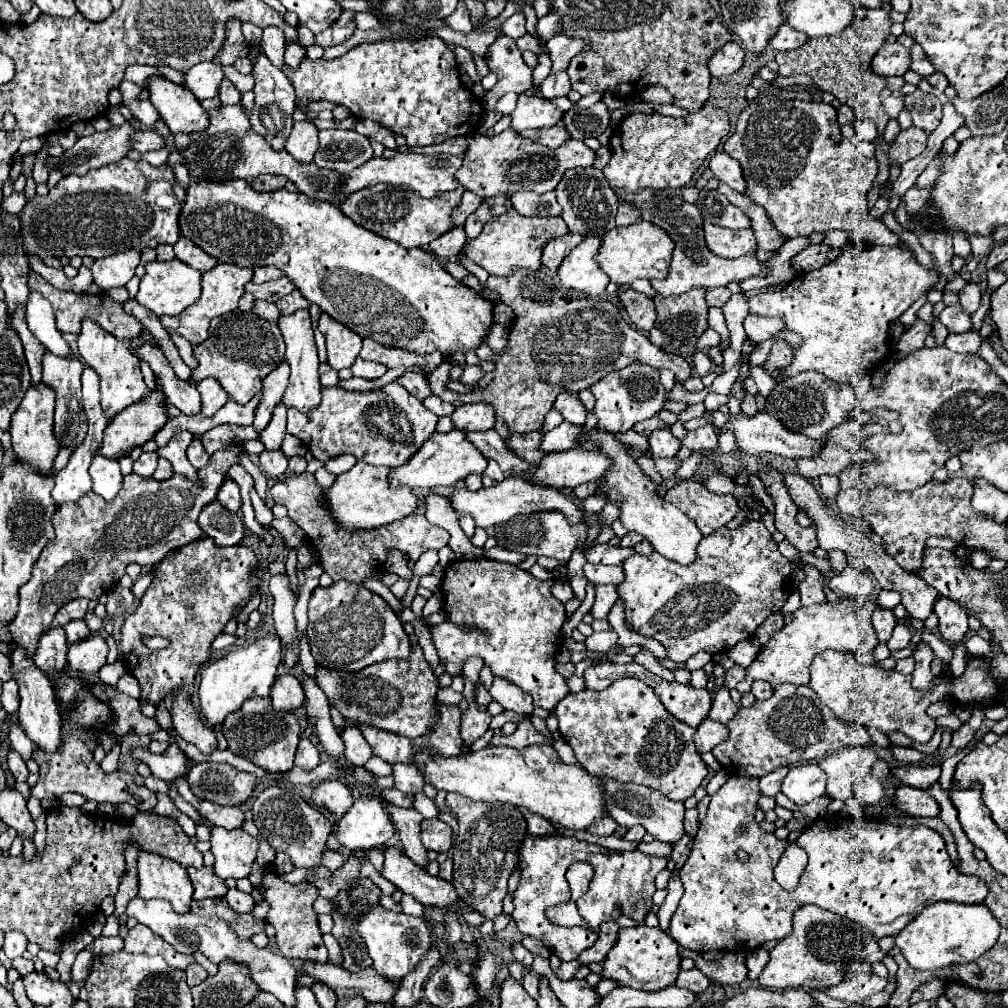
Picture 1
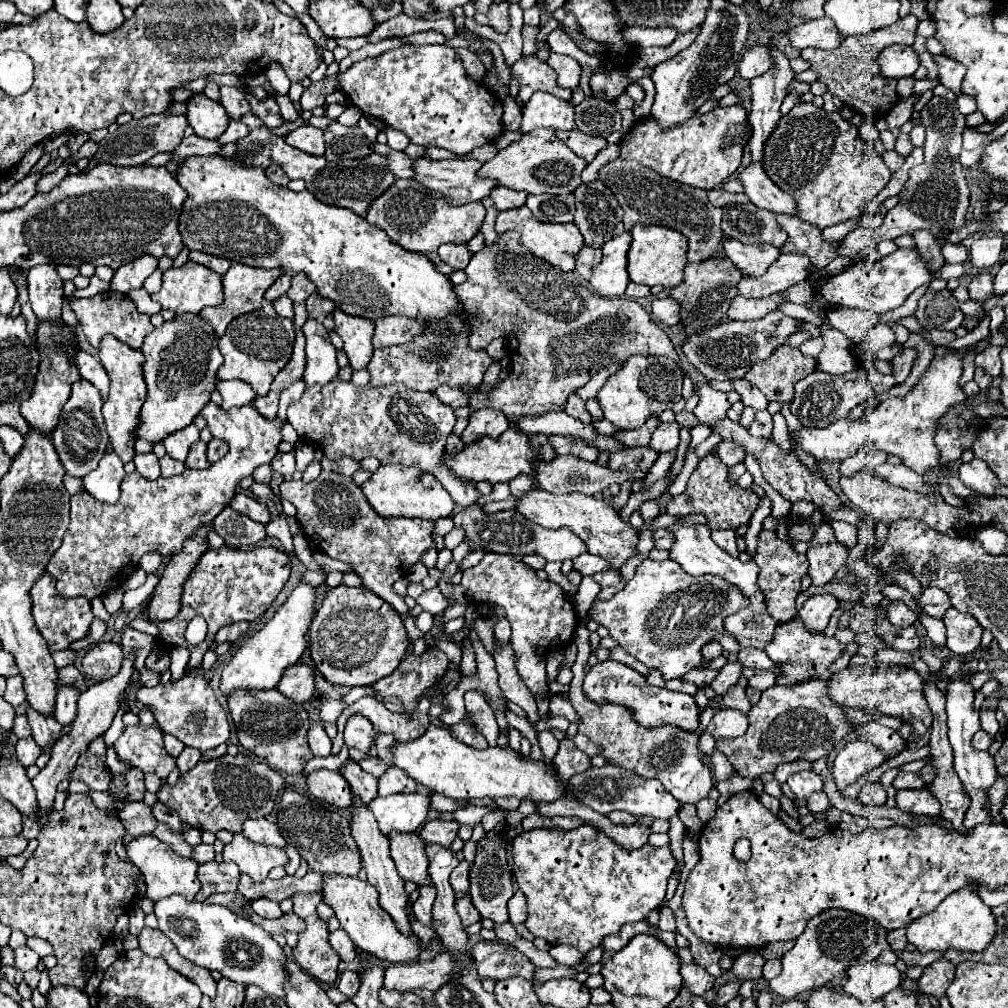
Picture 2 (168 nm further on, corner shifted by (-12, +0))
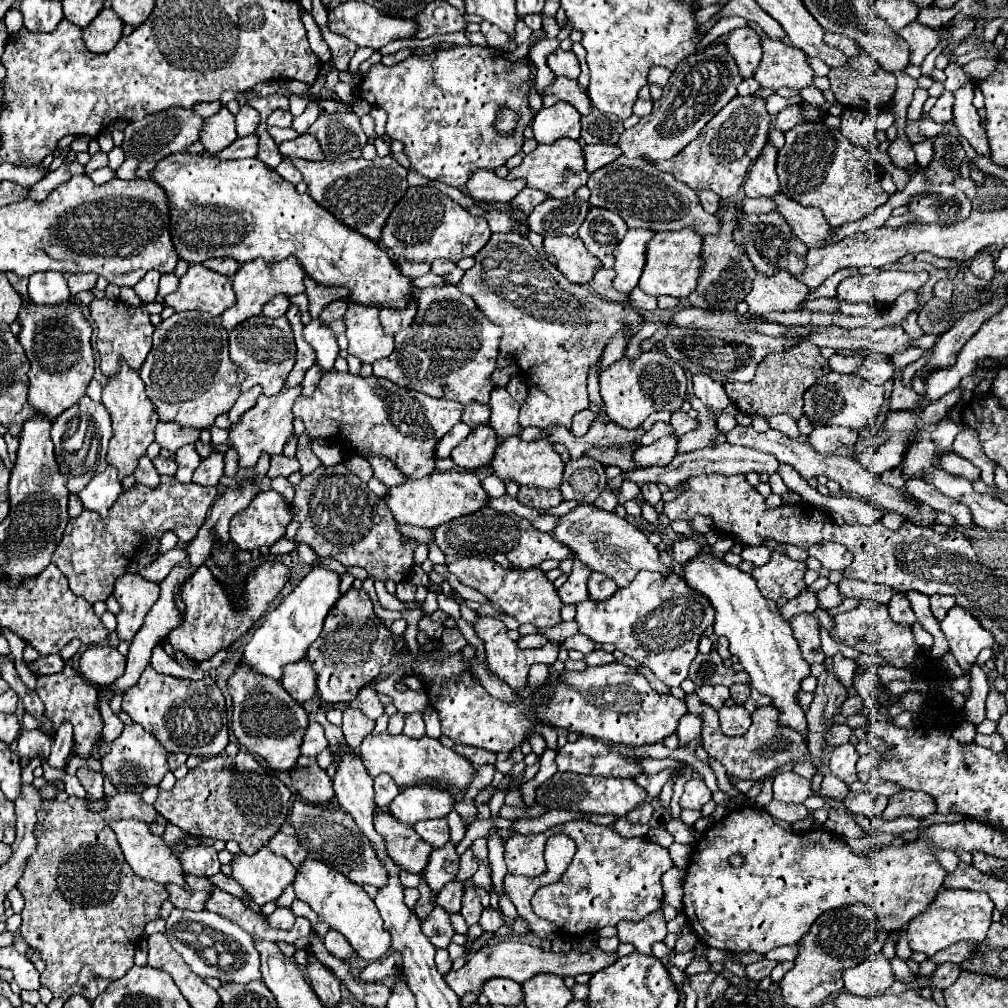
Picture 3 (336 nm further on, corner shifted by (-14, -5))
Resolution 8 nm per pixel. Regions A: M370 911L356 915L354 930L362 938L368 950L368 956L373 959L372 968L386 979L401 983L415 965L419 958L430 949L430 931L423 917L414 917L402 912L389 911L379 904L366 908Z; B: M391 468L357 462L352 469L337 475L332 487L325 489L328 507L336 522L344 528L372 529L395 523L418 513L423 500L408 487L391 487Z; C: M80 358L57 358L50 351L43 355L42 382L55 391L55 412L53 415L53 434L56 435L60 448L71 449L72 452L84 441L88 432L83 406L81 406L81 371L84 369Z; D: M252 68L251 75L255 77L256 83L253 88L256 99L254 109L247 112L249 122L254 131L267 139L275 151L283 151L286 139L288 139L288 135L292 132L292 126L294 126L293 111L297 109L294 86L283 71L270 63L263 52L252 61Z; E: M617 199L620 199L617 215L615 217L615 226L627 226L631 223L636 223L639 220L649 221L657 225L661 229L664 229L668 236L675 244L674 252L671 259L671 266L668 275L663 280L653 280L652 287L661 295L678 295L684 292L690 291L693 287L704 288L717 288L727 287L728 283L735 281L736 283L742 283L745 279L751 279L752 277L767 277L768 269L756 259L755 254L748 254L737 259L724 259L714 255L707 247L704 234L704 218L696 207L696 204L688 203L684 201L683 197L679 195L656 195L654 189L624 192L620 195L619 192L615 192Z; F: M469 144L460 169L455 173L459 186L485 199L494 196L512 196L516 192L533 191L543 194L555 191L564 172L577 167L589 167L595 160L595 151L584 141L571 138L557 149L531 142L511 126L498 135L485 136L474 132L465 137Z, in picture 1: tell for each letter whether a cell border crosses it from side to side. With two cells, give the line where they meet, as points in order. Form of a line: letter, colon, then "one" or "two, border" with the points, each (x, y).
A: one
B: one
C: one
D: one
E: two, border (620, 201), (622, 200), (632, 205), (638, 211), (639, 219)
F: one

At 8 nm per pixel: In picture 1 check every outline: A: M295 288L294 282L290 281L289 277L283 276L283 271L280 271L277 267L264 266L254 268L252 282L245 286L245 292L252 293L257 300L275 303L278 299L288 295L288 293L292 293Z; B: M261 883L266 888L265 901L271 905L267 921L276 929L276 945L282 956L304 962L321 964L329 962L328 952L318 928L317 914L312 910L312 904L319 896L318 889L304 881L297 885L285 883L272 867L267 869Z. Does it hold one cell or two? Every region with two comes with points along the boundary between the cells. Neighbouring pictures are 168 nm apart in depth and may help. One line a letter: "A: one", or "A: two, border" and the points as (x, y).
A: two, border (282, 276), (271, 281), (252, 282)
B: one

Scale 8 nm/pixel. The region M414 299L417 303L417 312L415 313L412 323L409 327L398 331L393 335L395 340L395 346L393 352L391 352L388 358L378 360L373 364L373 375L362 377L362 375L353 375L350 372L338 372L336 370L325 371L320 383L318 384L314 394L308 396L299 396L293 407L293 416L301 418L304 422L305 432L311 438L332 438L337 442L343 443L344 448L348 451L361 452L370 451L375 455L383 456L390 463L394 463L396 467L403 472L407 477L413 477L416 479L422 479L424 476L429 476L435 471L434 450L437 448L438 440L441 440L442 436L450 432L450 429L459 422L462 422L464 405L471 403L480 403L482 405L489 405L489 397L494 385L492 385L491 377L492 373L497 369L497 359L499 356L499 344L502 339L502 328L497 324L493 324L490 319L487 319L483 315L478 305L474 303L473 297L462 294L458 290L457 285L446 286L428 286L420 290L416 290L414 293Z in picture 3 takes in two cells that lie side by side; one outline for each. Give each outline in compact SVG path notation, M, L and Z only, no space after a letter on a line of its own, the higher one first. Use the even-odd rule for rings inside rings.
M457 285L428 286L414 293L417 312L409 327L393 335L395 346L388 358L378 360L373 364L373 376L386 378L409 390L422 392L433 398L452 400L467 405L480 403L489 405L492 385L492 373L497 369L499 344L502 339L502 328L493 324L483 315L473 297L462 294Z
M336 370L325 371L314 394L299 396L293 407L293 416L304 422L305 432L311 438L332 438L343 443L348 451L370 451L383 456L407 477L422 479L435 471L434 450L438 440L450 432L450 429L462 422L464 405L452 400L433 398L416 390L398 386L395 382L377 376L362 377L350 372Z

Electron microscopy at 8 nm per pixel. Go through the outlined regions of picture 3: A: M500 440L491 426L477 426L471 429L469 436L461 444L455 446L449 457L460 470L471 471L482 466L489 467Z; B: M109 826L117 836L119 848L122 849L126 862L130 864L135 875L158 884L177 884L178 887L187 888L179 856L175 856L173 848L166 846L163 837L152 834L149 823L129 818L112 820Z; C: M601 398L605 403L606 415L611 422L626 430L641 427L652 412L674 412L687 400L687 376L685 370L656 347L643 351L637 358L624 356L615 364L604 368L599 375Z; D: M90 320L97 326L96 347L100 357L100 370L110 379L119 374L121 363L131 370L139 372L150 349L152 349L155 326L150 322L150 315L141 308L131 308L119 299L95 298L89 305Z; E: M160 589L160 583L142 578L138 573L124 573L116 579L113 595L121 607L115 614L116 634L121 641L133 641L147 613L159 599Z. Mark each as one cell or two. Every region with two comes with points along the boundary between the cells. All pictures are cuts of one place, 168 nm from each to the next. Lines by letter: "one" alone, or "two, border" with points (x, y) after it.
A: one
B: one
C: one
D: one
E: one

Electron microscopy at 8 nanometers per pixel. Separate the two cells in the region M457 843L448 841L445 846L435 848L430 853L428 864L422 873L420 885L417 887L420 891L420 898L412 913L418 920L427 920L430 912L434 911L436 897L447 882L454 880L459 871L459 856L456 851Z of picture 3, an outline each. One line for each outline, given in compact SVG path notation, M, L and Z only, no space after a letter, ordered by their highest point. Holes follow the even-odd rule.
M448 841L445 846L435 848L430 853L423 879L435 895L458 874L459 856L456 846L454 841Z
M422 870L422 873L419 873L422 880L420 885L417 887L418 891L420 891L420 898L418 898L416 906L414 906L414 909L412 910L412 913L414 913L420 921L427 920L430 912L434 911L434 908L437 907L437 895L435 895L434 892L431 892L430 887L427 887L427 883L423 879L423 873L425 873L425 870Z

